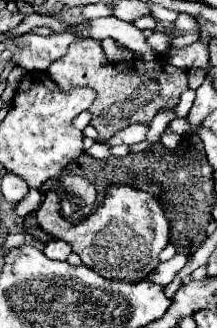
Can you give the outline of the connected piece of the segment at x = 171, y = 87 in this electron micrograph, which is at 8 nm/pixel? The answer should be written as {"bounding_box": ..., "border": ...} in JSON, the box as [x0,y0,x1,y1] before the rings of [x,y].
{"bounding_box":[48,39,188,139],"border":[[[96,39],[74,41],[68,47],[66,55],[56,59],[48,67],[48,75],[54,83],[62,87],[62,91],[70,91],[74,87],[92,87],[96,91],[96,99],[88,109],[92,113],[90,125],[104,139],[112,137],[116,131],[132,123],[150,125],[158,111],[172,109],[178,103],[180,93],[188,89],[186,69],[180,73],[178,69],[162,63],[160,71],[154,71],[152,61],[150,63],[106,63],[100,41]]]}

